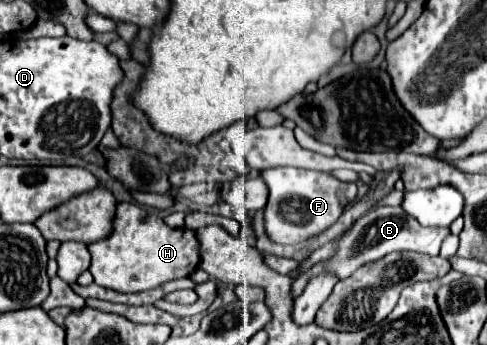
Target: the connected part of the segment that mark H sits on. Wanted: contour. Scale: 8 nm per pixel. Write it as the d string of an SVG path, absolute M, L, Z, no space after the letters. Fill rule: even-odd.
M127 201L117 205L111 235L91 243L89 253L89 271L95 283L123 293L139 293L173 279L189 277L199 267L199 241L195 231L169 227L159 215Z

